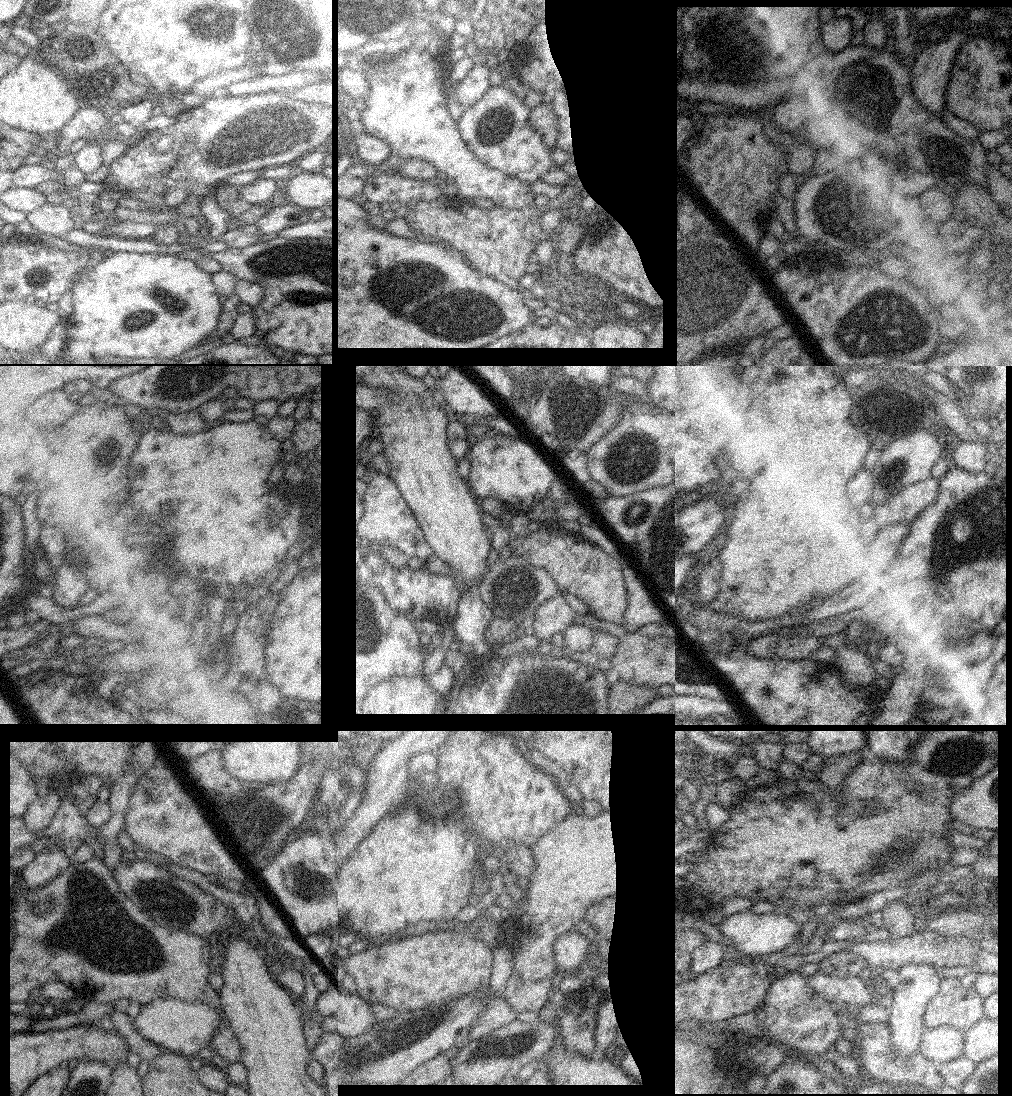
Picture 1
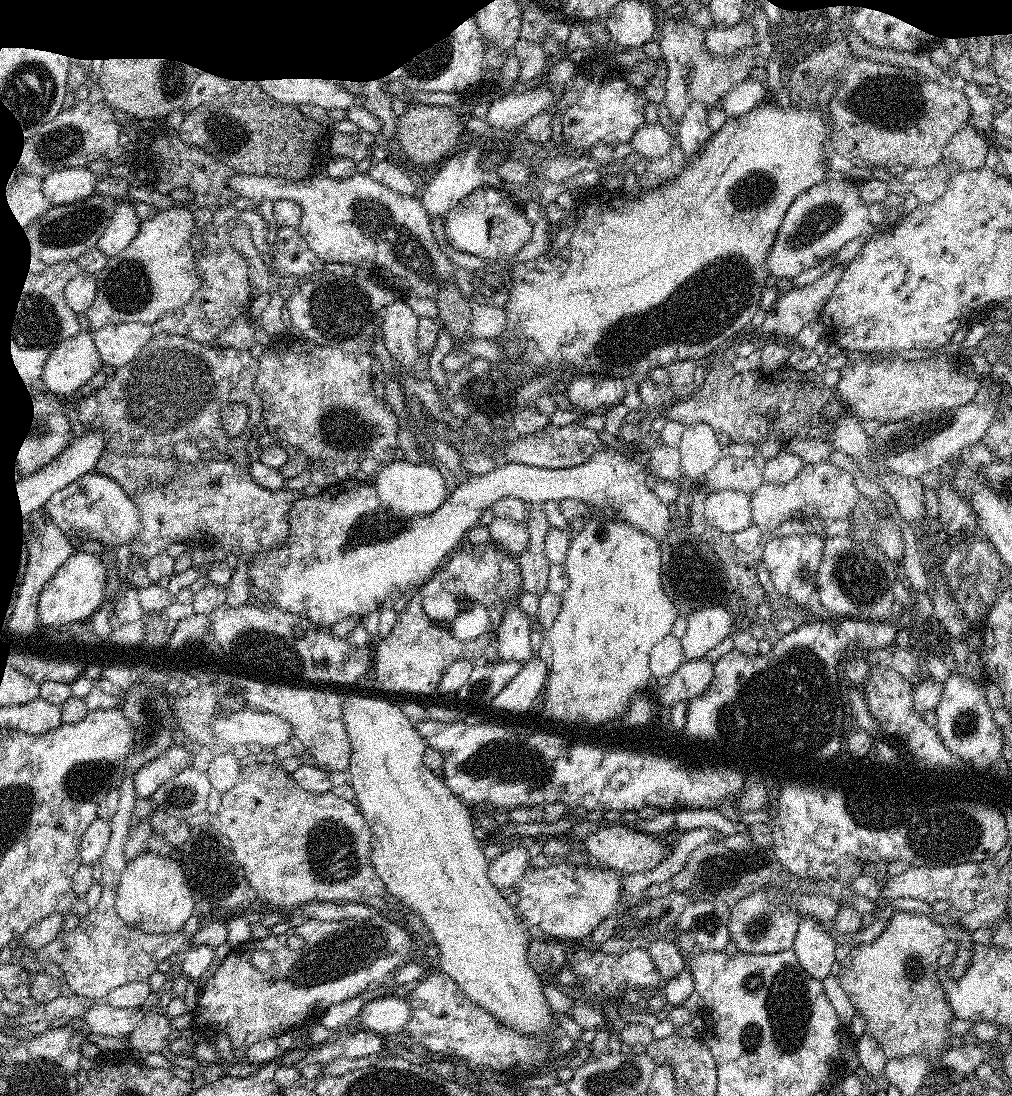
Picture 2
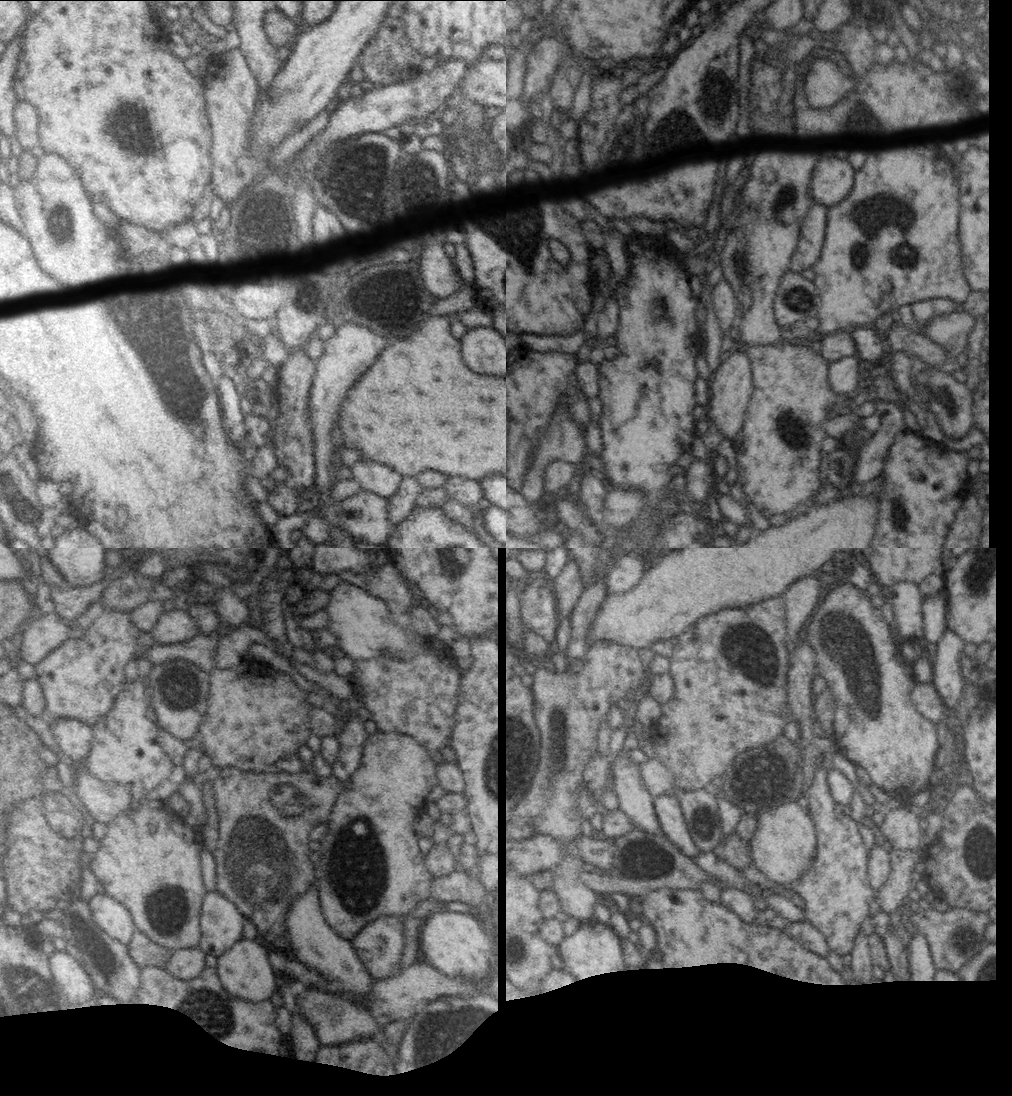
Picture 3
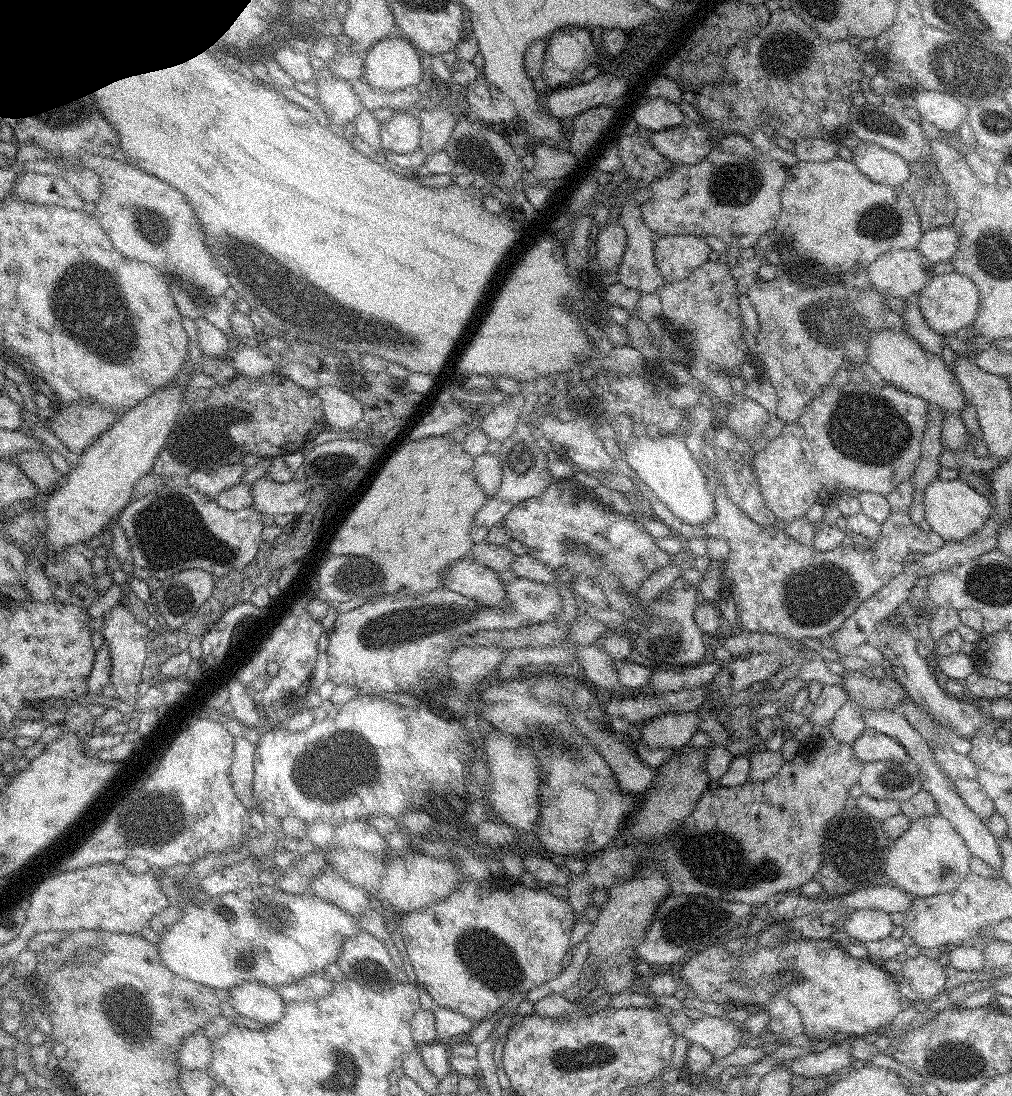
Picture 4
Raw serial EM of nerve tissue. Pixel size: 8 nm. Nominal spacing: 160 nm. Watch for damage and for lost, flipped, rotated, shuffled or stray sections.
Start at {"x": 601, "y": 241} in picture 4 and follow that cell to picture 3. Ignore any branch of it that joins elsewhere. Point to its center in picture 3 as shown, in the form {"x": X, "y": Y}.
{"x": 174, "y": 626}

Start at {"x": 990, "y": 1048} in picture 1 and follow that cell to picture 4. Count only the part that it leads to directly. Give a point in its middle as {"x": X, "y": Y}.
{"x": 239, "y": 497}

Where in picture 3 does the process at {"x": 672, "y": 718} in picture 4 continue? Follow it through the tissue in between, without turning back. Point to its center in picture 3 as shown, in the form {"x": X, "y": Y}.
{"x": 628, "y": 570}

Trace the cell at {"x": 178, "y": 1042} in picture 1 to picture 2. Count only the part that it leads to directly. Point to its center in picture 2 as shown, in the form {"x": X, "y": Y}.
{"x": 269, "y": 730}

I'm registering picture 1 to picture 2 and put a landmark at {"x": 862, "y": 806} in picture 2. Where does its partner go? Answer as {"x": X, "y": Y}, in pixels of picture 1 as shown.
{"x": 385, "y": 296}

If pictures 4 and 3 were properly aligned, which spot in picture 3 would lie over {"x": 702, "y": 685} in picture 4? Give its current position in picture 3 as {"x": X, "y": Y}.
{"x": 575, "y": 625}

